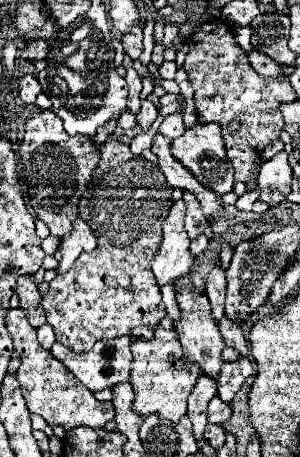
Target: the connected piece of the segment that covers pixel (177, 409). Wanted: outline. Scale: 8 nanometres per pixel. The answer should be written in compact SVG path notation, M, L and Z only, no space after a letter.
M158 326L152 340L138 338L132 342L132 354L134 362L130 384L136 394L136 400L132 404L134 412L140 416L156 414L164 420L178 422L186 414L186 400L200 376L200 368L180 368L180 360L184 360L184 350L176 330L166 330Z

